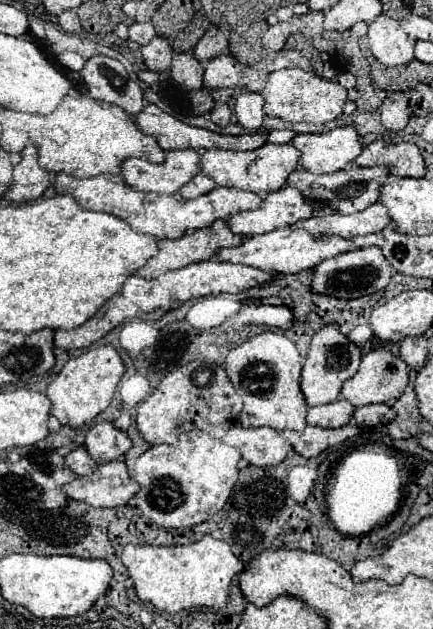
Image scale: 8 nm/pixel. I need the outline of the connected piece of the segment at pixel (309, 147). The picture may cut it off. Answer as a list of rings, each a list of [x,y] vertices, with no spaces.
[[[352,126],[334,128],[324,134],[298,134],[292,144],[300,150],[300,166],[322,174],[350,166],[364,150],[360,134]]]

